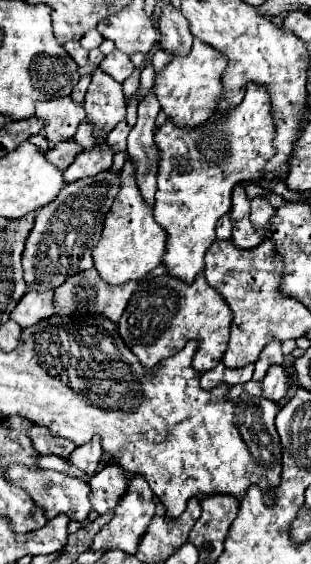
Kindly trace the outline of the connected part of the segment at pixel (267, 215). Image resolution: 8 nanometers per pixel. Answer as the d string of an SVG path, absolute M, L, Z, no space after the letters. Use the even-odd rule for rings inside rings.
M261 198L255 202L251 200L251 222L255 228L269 228L269 220L275 214L275 208L269 206L267 202L263 202Z

